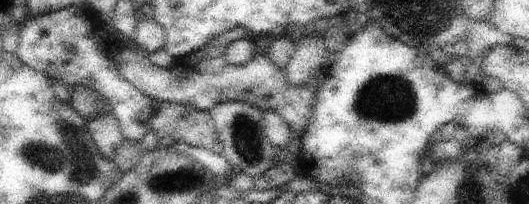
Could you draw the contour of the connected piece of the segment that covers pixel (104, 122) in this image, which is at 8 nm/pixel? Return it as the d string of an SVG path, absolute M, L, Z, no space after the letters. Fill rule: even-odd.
M113 113L96 115L94 119L87 121L87 127L100 153L102 153L108 161L114 161L116 151L118 151L120 145L126 141L126 137L122 135L122 129L120 129L116 116Z

